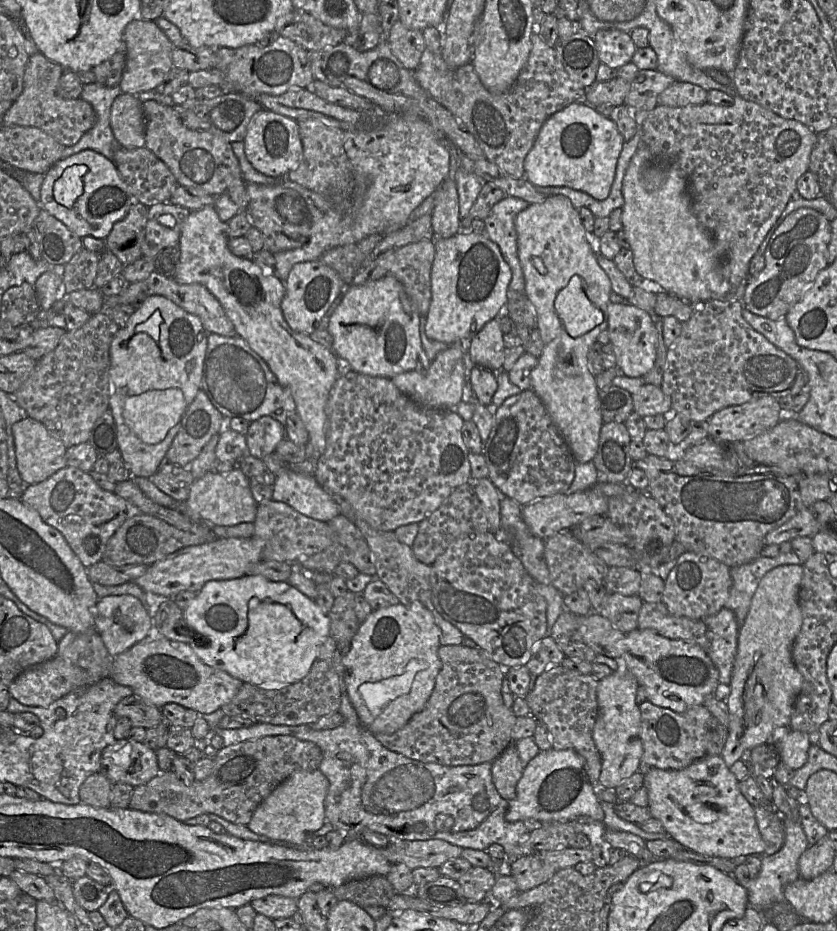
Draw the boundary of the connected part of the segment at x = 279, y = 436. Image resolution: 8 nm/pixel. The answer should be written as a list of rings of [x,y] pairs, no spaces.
[[[264,416],[249,424],[245,437],[248,454],[262,459],[274,453],[277,445],[285,439],[285,428],[273,418]]]

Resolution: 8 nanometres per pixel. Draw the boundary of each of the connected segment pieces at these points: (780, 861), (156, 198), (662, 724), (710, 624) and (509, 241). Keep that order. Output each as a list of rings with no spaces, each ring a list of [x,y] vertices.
[[[784,818],[784,827],[785,842],[783,847],[777,853],[773,855],[741,855],[730,859],[735,866],[745,864],[750,857],[757,856],[762,859],[762,866],[756,877],[738,881],[738,883],[748,892],[748,906],[762,912],[762,914],[773,904],[786,901],[784,887],[800,878],[798,860],[810,846],[802,828],[801,821]]]
[[[121,147],[114,153],[112,161],[133,200],[146,207],[170,203],[178,183],[166,164],[152,151],[145,147]]]
[[[645,700],[639,705],[640,738],[643,745],[639,770],[644,775],[652,768],[680,770],[707,755],[706,724],[711,718],[710,711],[703,705],[695,705],[683,713],[660,707]]]
[[[722,608],[717,614],[703,618],[710,647],[707,654],[719,671],[719,683],[729,685],[738,646],[739,626],[735,614]]]
[[[506,196],[494,205],[484,220],[485,235],[500,248],[501,254],[511,269],[511,281],[508,289],[525,293],[525,279],[518,257],[516,216],[530,204],[519,198]]]

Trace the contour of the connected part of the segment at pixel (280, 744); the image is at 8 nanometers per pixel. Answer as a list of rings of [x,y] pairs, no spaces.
[[[290,735],[264,736],[222,748],[217,752],[213,772],[206,779],[187,785],[172,771],[160,772],[149,782],[134,787],[129,808],[142,812],[166,814],[179,821],[202,814],[216,814],[239,825],[248,826],[253,813],[266,797],[296,771],[319,769],[323,759],[321,749],[313,742],[299,740]]]

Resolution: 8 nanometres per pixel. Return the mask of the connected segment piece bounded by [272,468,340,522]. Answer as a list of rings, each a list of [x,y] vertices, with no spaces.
[[[285,468],[277,473],[272,500],[283,502],[299,513],[323,522],[340,514],[339,505],[313,475]]]

